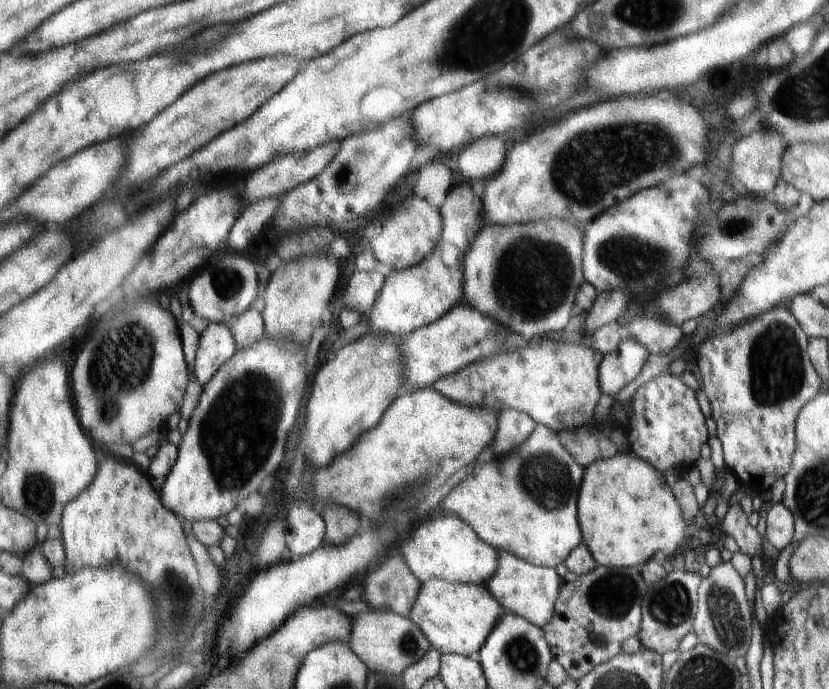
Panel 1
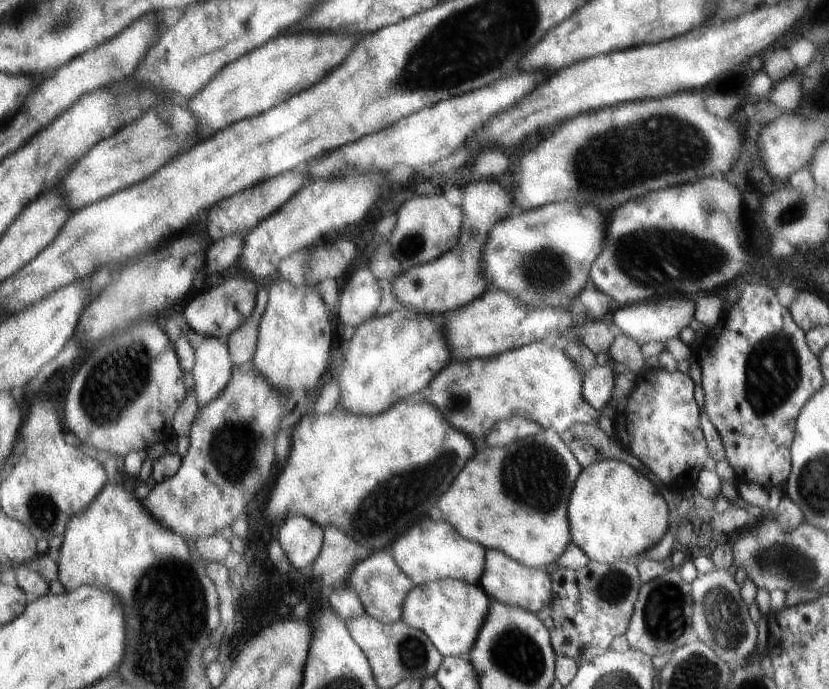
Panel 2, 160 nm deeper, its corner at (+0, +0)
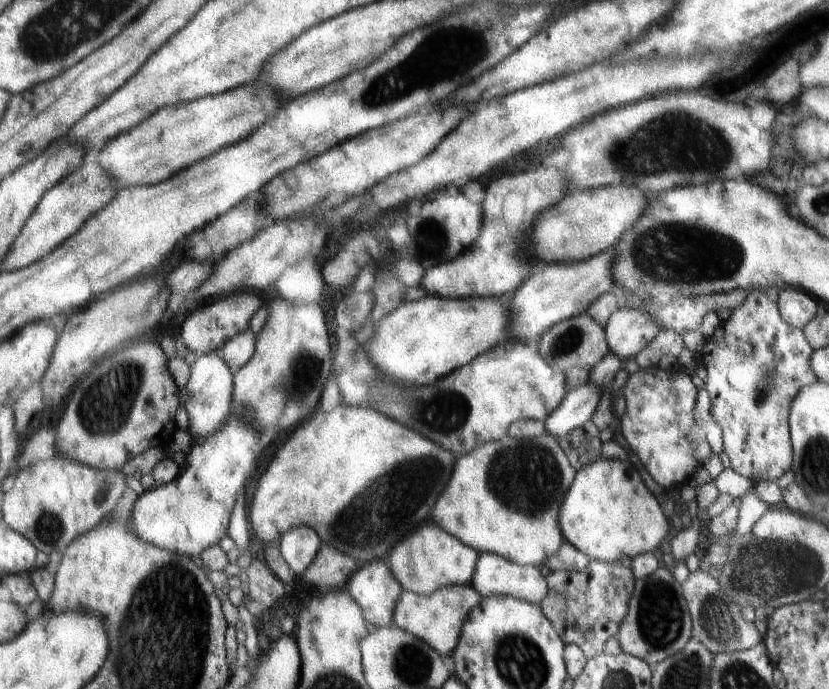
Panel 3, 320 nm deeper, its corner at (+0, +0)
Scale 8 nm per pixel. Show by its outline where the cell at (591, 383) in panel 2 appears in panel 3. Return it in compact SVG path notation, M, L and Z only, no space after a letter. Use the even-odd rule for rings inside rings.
M588 384L579 386L568 392L561 402L561 406L543 422L547 433L553 435L553 437L558 440L559 438L566 436L571 430L584 426L586 422L591 420L601 396L602 393L599 393Z

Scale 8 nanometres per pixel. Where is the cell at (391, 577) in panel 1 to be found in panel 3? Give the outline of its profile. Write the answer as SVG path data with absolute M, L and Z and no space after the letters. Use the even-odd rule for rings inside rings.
M387 561L361 564L349 578L346 588L360 604L365 622L377 628L393 626L394 610L404 588Z

